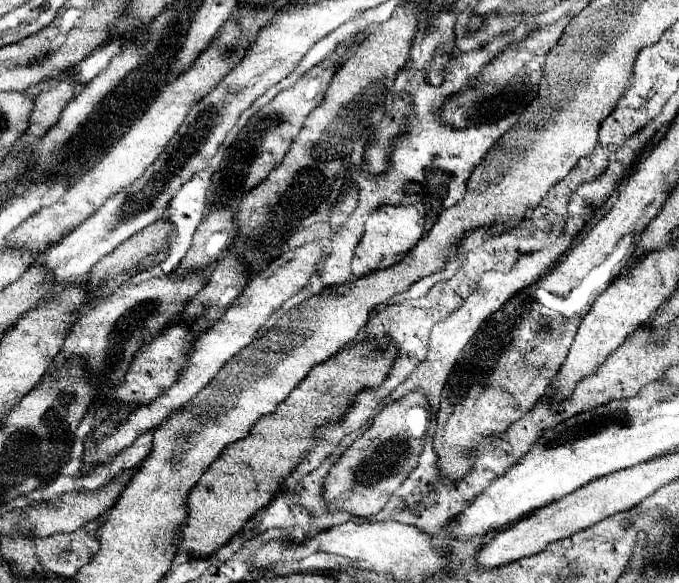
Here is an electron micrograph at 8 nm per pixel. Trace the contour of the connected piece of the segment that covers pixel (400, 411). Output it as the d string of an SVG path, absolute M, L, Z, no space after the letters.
M412 390L400 400L386 404L374 418L372 426L362 436L358 436L330 468L324 480L326 508L342 510L358 518L376 516L414 470L424 448L430 414L432 410L428 398L420 390Z

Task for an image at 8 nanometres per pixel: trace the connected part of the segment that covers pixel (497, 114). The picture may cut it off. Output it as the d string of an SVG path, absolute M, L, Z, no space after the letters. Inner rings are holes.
M560 18L554 24L538 26L534 28L520 44L510 44L496 56L492 62L488 62L480 72L480 82L476 86L468 86L452 96L448 96L442 102L440 108L440 120L454 128L468 128L476 124L492 124L498 122L510 114L520 114L538 94L540 78L544 72L544 58L546 54L556 46L560 40L564 28L568 26L568 18ZM460 110L460 114L456 114Z

